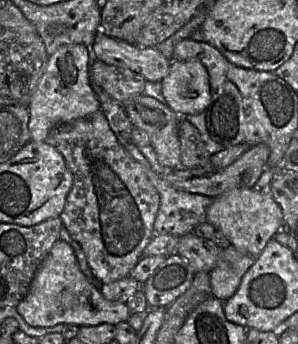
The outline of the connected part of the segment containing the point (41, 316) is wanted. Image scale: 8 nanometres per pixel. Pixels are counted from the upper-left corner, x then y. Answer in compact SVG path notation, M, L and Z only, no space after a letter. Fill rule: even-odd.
M57 240L42 262L31 282L25 298L17 305L17 312L25 322L36 328L57 324L96 326L127 322L132 312L126 303L109 301L82 273L73 249L65 241Z

